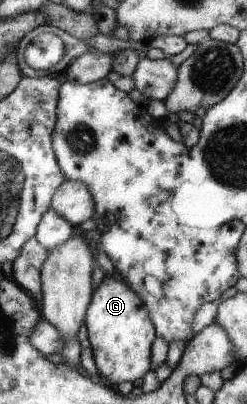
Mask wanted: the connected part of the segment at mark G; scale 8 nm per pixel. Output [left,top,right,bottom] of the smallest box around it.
[83,275,156,388]

